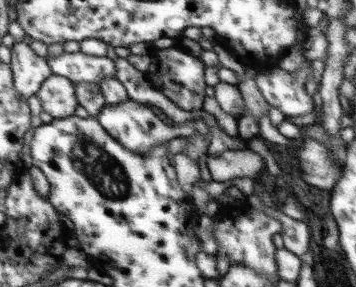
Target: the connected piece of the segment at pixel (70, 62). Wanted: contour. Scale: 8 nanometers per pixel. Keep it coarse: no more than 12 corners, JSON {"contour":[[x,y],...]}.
{"contour":[[82,50],[49,59],[54,74],[77,84],[118,77],[109,56]]}

